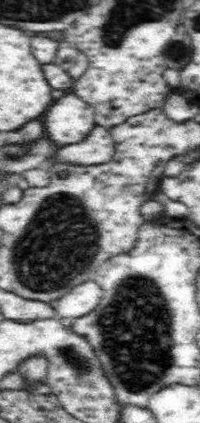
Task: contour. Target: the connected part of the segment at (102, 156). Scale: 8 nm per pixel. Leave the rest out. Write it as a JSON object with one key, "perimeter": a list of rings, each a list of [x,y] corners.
{"perimeter":[[[96,125],[92,129],[92,133],[88,135],[88,139],[84,139],[82,143],[76,143],[76,145],[60,147],[58,153],[54,153],[50,157],[50,161],[51,163],[68,162],[82,165],[101,164],[112,159],[114,151],[115,142],[109,129]]]}

